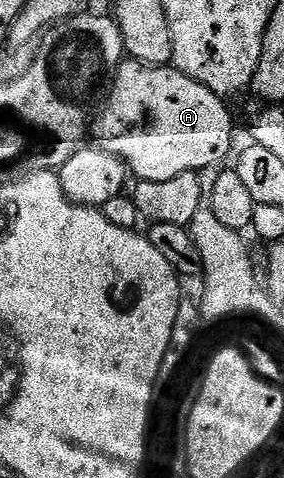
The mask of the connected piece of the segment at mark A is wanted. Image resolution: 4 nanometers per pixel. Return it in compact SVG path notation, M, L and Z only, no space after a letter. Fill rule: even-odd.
M131 60L121 62L114 71L114 77L112 91L100 115L97 118L95 115L90 130L93 135L96 133L95 141L118 155L139 181L171 180L182 172L205 172L211 166L219 167L219 162L231 152L232 114L224 107L225 99L198 84L198 80L171 65L145 66Z

